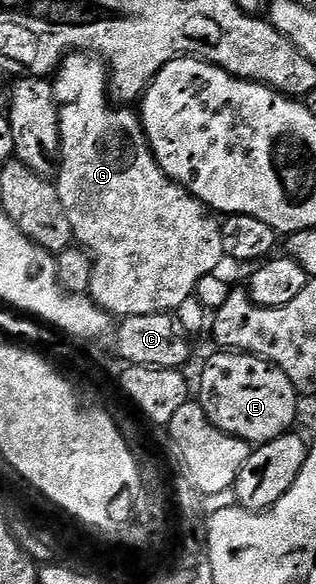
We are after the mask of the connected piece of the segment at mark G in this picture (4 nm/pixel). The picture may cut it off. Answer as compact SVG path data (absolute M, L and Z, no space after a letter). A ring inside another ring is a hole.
M72 51L66 54L59 62L59 68L53 77L53 84L55 86L55 102L59 105L60 162L57 188L61 204L68 213L69 223L72 224L74 240L94 257L94 273L89 290L91 300L99 308L119 319L133 315L153 315L154 313L171 313L179 310L181 303L185 303L185 299L193 296L197 283L202 277L216 272L219 269L218 265L224 264L225 258L219 230L220 222L217 220L216 214L183 186L178 185L173 179L169 179L165 175L165 171L161 171L161 167L151 153L147 137L143 133L143 123L139 120L138 112L131 107L112 107L109 104L109 70L102 57L90 51Z

